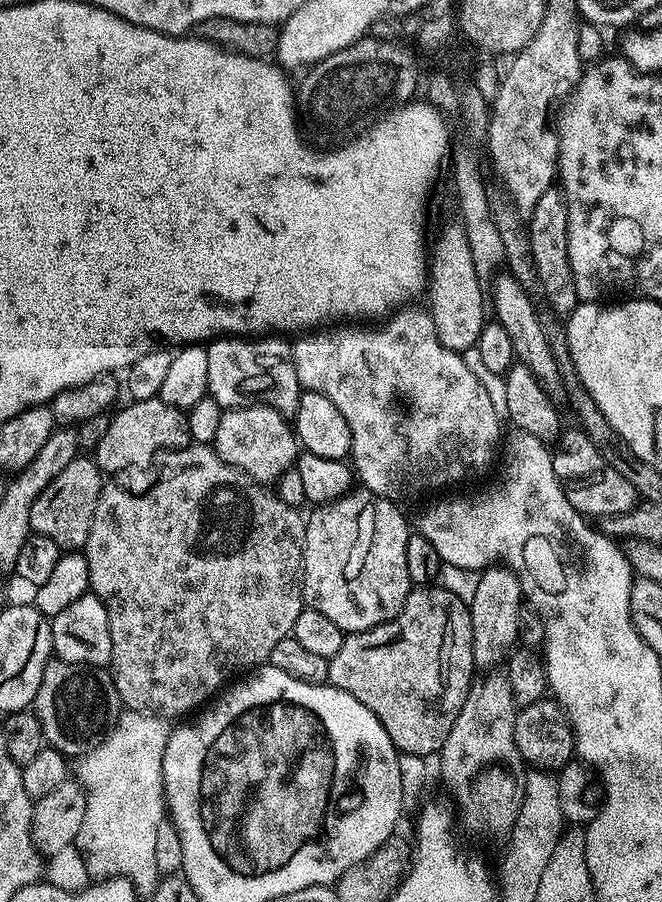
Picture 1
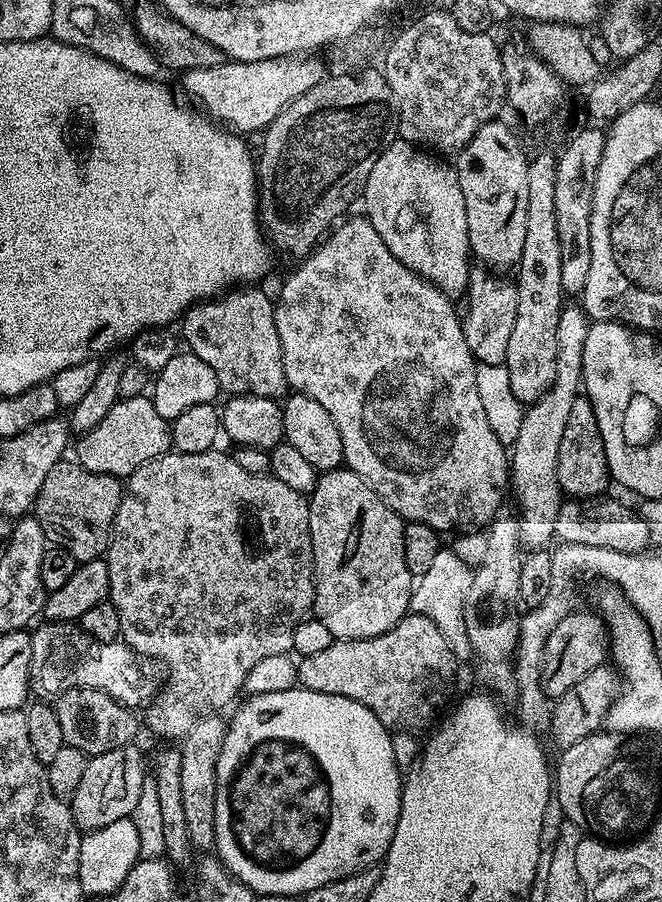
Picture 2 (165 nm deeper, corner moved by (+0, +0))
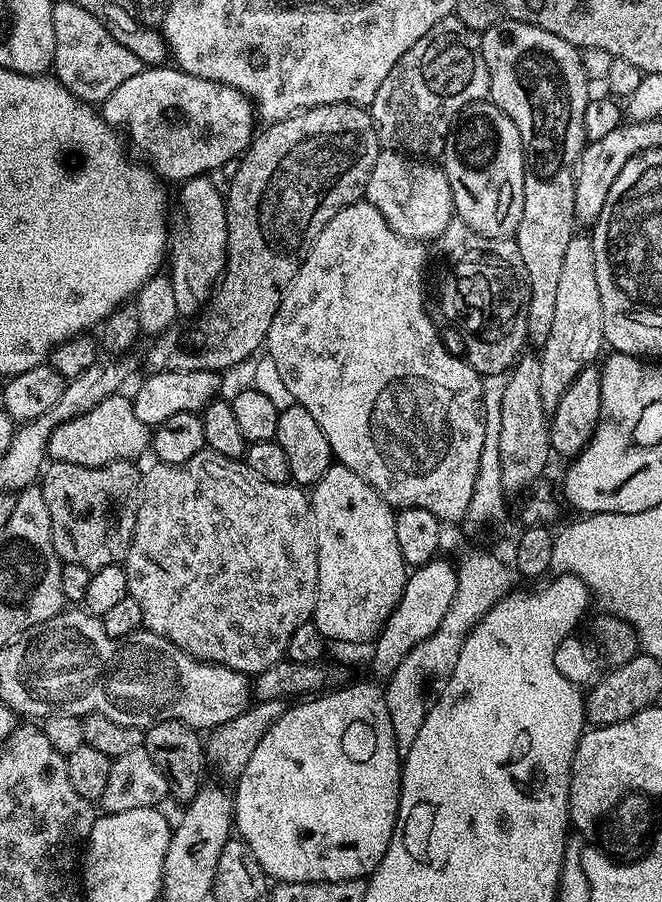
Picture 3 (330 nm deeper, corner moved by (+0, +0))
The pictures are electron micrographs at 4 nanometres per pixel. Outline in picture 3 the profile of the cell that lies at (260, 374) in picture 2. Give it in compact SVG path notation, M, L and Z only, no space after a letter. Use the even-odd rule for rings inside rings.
M211 179L185 180L179 185L180 197L177 200L175 197L175 215L170 220L170 251L166 256L166 272L168 281L174 286L174 306L181 317L195 317L211 300L212 293L216 285L220 283L226 266L226 254L228 253L228 227L224 213L226 196L221 189L219 192L208 180Z

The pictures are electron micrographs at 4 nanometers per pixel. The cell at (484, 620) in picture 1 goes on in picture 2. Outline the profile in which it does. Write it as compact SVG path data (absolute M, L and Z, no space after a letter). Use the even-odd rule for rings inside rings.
M565 306L560 309L554 382L540 400L527 405L518 438L510 446L510 492L516 495L516 504L520 507L520 542L528 550L548 548L556 534L558 510L562 503L558 482L558 445L562 442L570 406L574 406L582 392L582 348L586 346L589 323L583 307Z

